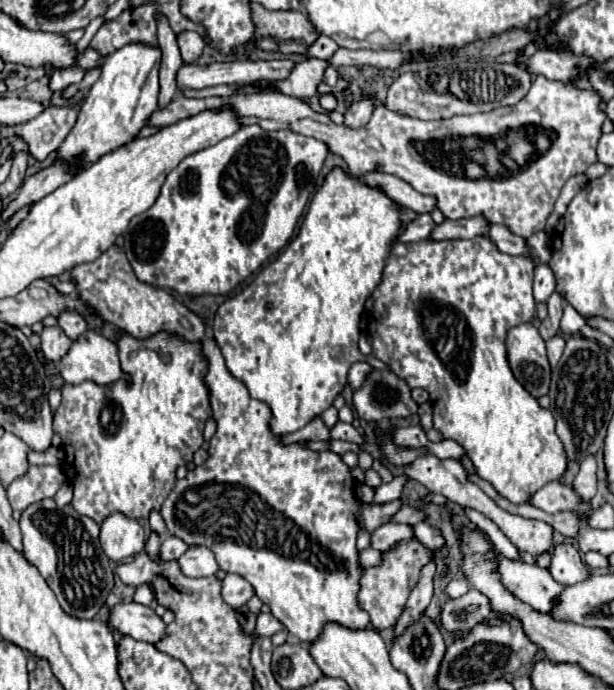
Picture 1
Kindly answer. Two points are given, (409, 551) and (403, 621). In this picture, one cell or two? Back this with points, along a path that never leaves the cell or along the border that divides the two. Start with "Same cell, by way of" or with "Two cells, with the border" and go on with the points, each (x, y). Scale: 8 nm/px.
Two cells, with the border (394, 626), (404, 611), (409, 593), (412, 593), (412, 590), (417, 586), (417, 581), (420, 581), (421, 569), (428, 564)

